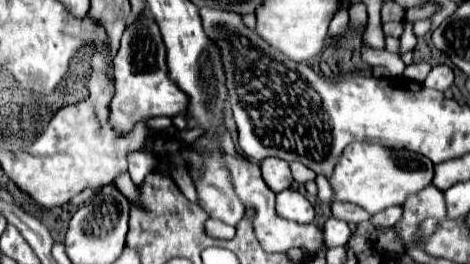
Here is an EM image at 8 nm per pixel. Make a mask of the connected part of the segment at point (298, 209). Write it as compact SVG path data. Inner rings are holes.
M293 188L277 194L277 214L299 224L311 224L315 220L313 204Z

